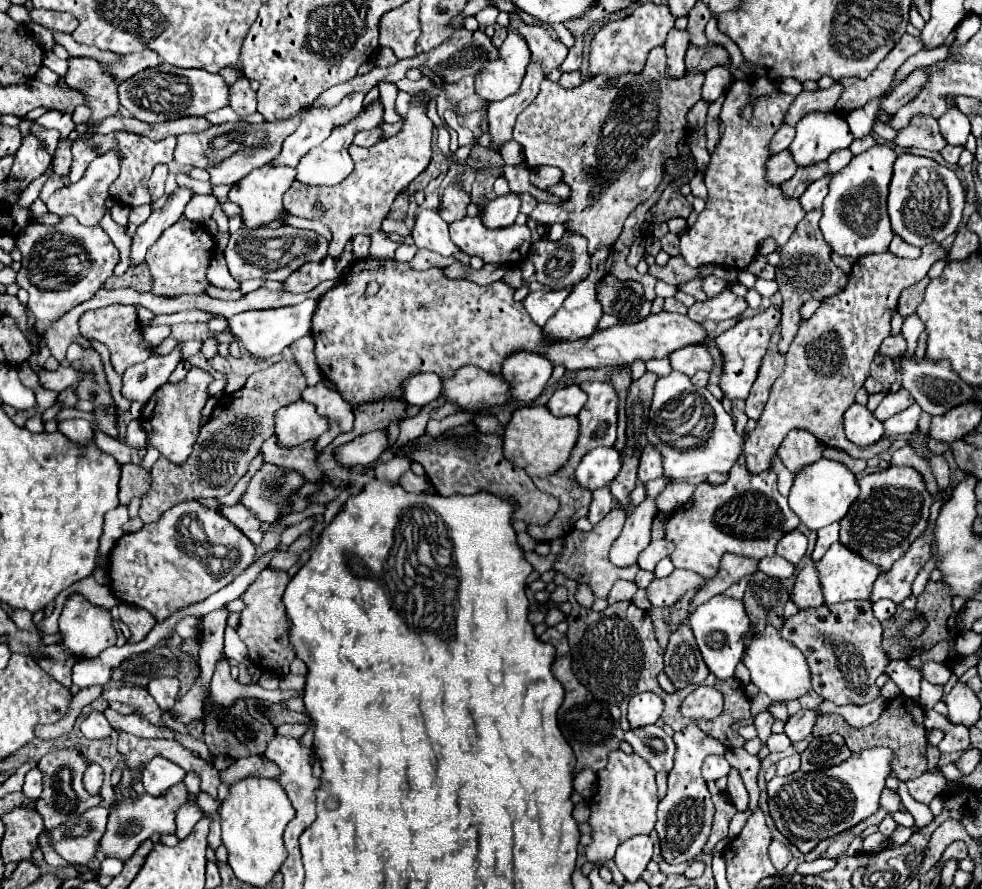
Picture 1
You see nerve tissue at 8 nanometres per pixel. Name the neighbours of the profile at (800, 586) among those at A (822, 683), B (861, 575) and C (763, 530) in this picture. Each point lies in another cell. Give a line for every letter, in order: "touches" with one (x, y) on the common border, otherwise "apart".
A: touches (811, 607)
B: touches (819, 583)
C: apart

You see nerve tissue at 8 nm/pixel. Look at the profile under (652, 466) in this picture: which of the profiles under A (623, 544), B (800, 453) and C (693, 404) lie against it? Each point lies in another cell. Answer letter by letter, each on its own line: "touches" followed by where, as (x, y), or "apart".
A: touches (654, 479)
B: apart
C: touches (660, 455)

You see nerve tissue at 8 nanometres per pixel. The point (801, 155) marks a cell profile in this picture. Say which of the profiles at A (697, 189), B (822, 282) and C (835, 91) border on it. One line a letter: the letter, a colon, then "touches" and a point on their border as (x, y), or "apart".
A: apart
B: apart
C: touches (813, 111)

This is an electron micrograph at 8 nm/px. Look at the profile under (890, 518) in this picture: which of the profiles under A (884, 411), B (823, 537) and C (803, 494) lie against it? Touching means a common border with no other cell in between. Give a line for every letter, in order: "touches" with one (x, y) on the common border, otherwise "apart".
A: apart
B: touches (838, 531)
C: touches (854, 500)

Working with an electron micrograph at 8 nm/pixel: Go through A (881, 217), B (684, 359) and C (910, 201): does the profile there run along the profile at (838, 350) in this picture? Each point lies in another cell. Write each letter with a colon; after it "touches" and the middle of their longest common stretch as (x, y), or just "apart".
A: touches (872, 253)
B: apart
C: touches (931, 242)

